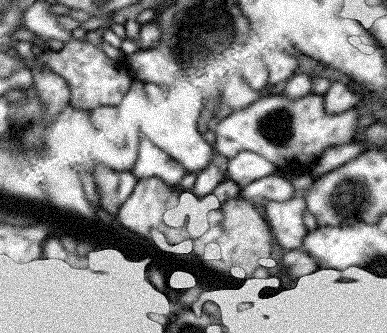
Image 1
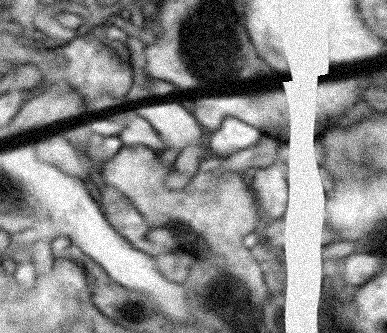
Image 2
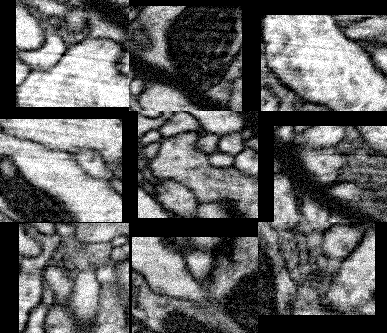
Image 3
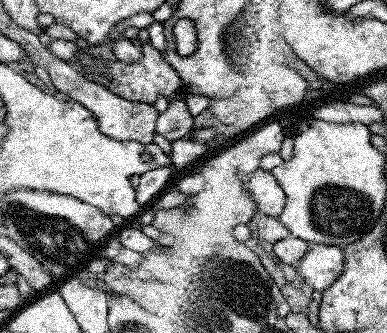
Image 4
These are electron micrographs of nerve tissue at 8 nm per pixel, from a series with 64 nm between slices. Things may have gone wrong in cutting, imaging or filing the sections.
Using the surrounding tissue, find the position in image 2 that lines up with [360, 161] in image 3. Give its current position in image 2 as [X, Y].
[364, 102]

